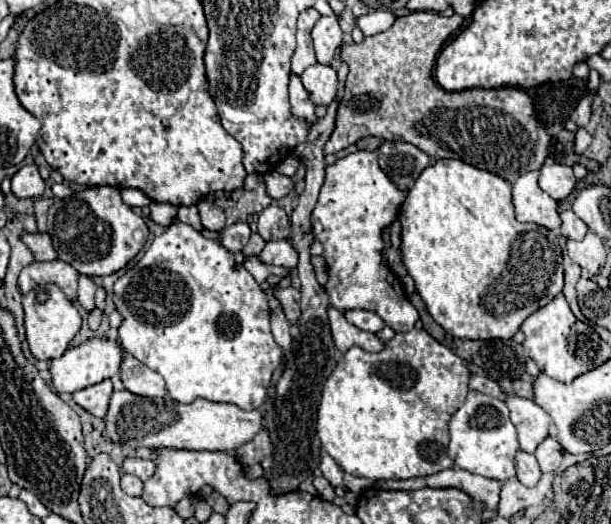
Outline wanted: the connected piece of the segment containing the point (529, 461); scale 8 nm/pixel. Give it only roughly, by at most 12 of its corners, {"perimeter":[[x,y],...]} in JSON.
{"perimeter":[[518,450],[514,456],[516,478],[536,486],[542,476],[534,454]]}

